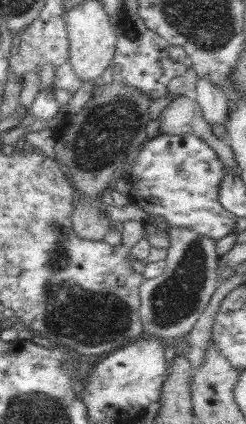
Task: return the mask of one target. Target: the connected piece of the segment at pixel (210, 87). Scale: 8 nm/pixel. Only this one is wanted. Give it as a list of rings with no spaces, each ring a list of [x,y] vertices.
[[[199,78],[196,84],[196,101],[200,104],[204,119],[211,125],[224,125],[228,121],[229,99],[209,79]]]

